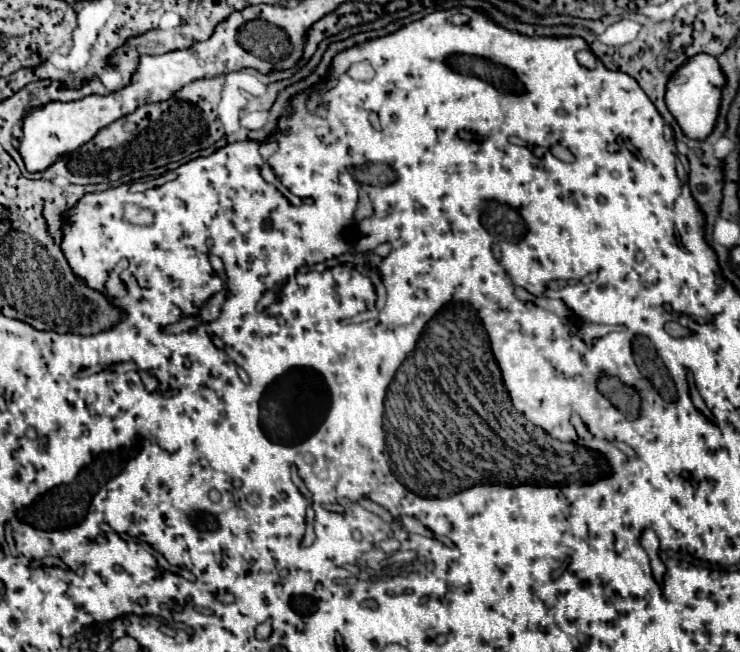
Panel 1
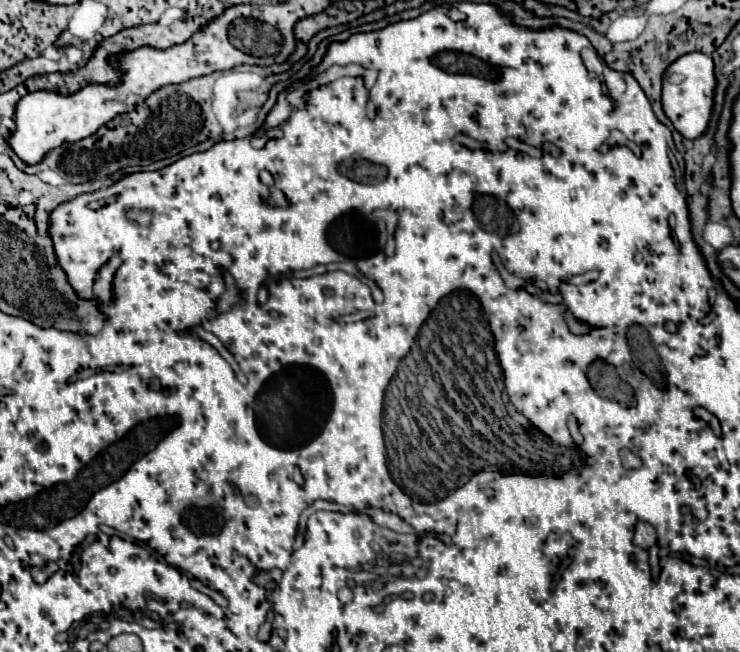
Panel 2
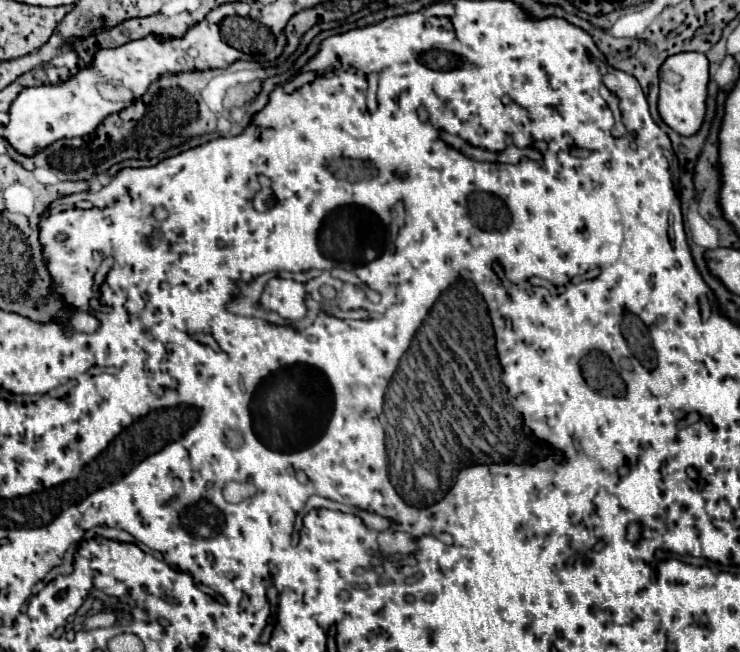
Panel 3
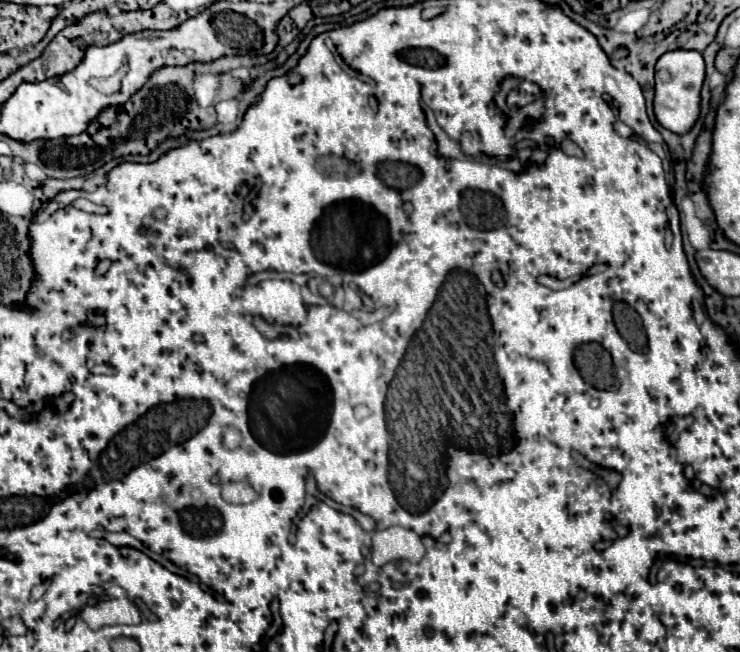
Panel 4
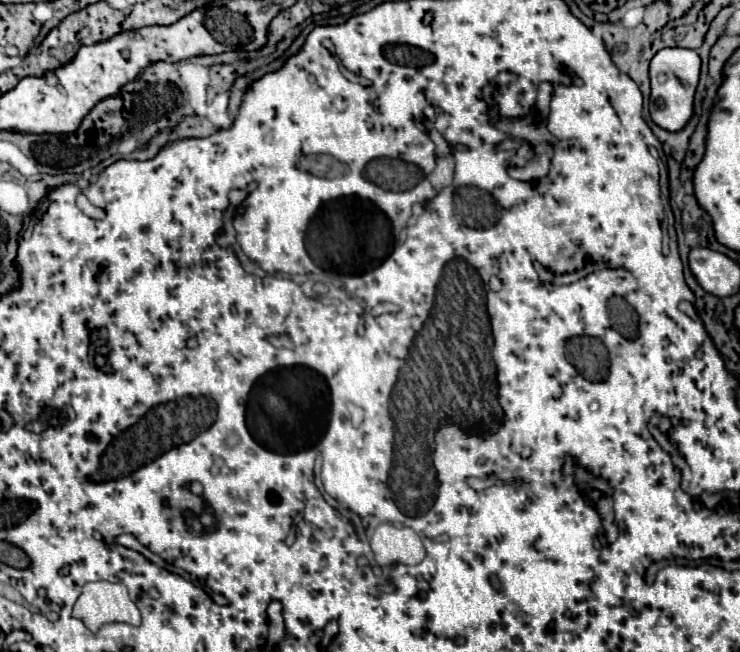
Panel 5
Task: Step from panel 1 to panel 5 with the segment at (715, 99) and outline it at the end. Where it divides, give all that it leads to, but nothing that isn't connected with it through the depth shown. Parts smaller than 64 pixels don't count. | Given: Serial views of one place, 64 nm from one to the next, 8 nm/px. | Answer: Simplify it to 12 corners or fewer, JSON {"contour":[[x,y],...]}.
{"contour":[[664,48],[650,64],[652,120],[680,132],[694,114],[702,60]]}

